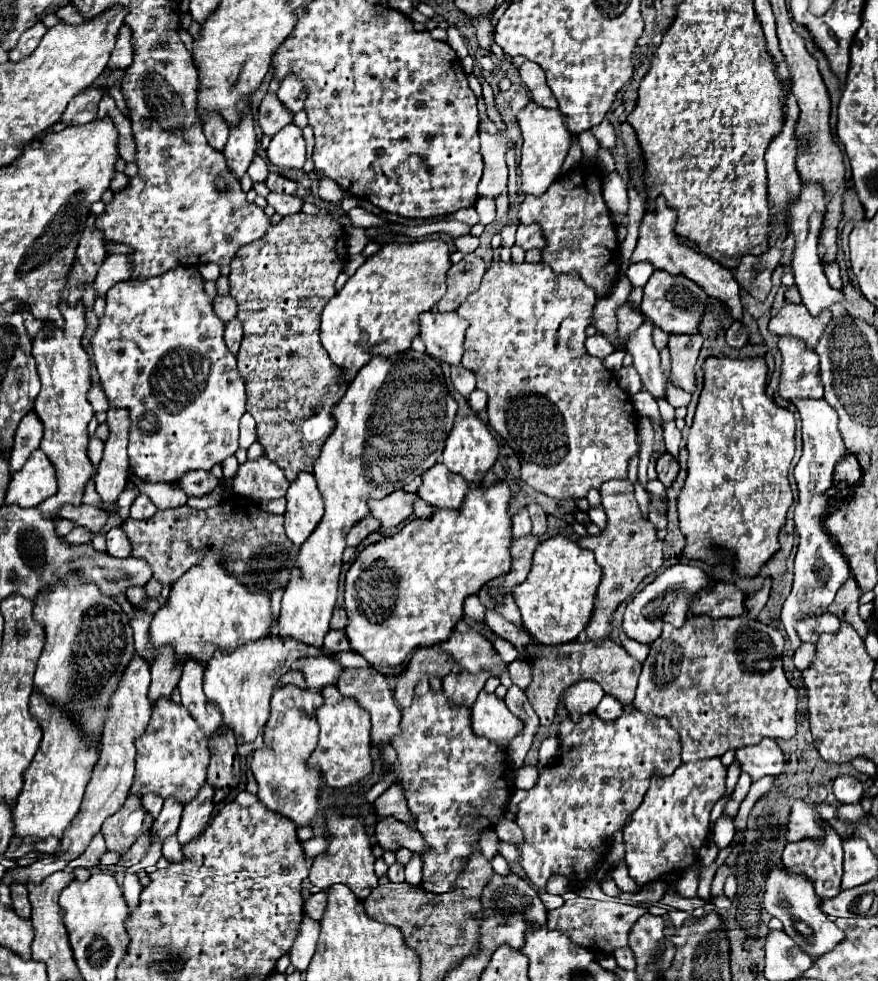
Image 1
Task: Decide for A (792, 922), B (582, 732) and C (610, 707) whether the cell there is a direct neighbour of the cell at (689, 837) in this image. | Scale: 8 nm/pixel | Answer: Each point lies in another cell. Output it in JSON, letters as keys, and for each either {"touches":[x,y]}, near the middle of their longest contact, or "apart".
{"A":"apart","B":{"touches":[647,790]},"C":"apart"}

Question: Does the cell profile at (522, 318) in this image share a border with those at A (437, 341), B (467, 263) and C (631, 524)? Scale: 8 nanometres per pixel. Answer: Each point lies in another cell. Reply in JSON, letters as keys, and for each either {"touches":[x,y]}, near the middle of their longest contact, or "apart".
{"A":{"touches":[464,333]},"B":{"touches":[473,290]},"C":{"touches":[611,480]}}

